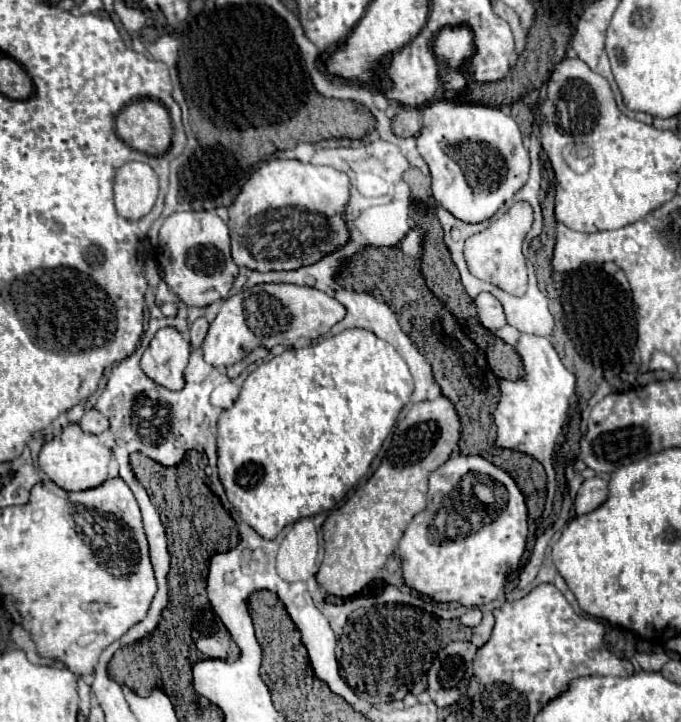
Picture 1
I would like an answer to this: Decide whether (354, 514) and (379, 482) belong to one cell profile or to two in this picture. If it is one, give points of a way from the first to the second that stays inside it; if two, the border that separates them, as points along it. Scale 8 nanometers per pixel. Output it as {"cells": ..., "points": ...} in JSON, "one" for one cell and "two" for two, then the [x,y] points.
{"cells":"one","points":[[358,508],[379,491]]}

